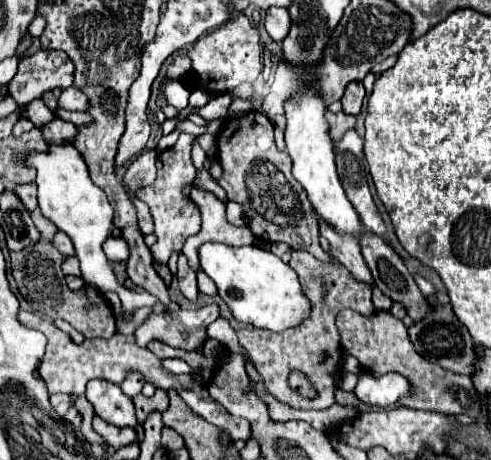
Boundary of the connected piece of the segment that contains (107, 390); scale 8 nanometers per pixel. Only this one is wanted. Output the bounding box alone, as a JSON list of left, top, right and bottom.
[85,380,144,440]

